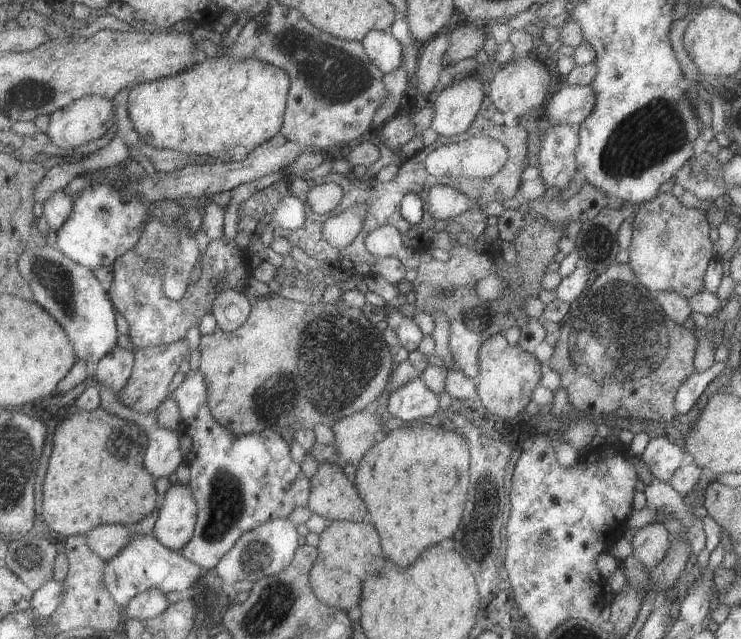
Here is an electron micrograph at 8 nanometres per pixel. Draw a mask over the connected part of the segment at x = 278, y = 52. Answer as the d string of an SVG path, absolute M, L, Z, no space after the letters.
M273 1L264 13L255 15L241 31L237 42L226 50L215 50L213 42L198 43L204 56L229 55L236 59L256 58L284 68L292 78L288 108L282 134L289 141L314 146L321 151L329 146L345 149L371 135L374 119L389 98L384 72L369 58L362 41L342 39L314 25L299 9Z

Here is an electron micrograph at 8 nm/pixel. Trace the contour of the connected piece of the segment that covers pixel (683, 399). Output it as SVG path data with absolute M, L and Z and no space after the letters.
M714 362L707 370L697 372L693 371L677 389L674 396L674 407L676 414L684 414L689 410L705 387L721 370L725 368L724 362Z

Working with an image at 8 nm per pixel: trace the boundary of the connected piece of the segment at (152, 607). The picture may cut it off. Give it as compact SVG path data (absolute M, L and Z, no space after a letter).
M149 589L137 595L126 607L127 618L152 619L161 616L170 606L169 598L165 591Z

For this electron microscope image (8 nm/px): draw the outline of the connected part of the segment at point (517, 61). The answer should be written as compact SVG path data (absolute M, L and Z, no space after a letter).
M530 54L515 56L495 73L489 83L488 97L493 106L502 114L513 112L517 116L525 116L535 111L536 107L539 107L545 100L545 94L547 94L549 74L545 70L541 59L535 60Z

